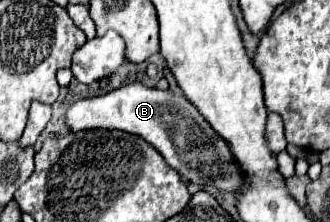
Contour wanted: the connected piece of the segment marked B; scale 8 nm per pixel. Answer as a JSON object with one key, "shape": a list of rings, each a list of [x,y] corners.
{"shape":[[[132,82],[108,94],[74,102],[66,110],[66,126],[70,132],[104,128],[138,134],[150,142],[180,176],[200,188],[214,190],[216,186],[218,190],[228,192],[238,192],[242,188],[242,172],[238,170],[230,148],[222,142],[222,138],[218,138],[218,134],[214,134],[204,116],[180,92],[162,92],[158,88]]]}

